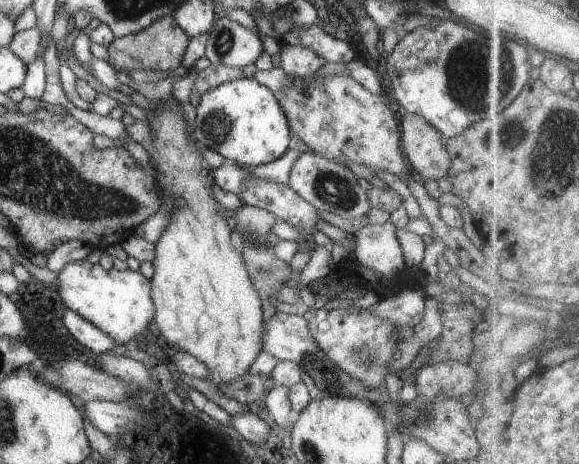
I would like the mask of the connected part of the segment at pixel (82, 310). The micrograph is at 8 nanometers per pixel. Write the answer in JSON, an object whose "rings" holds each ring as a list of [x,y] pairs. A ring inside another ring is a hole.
{"rings":[[[81,259],[65,264],[58,273],[58,282],[55,290],[64,306],[112,336],[116,344],[125,345],[130,340],[136,340],[143,348],[146,329],[152,330],[149,323],[155,308],[150,281],[140,271],[105,270],[98,263]]]}

